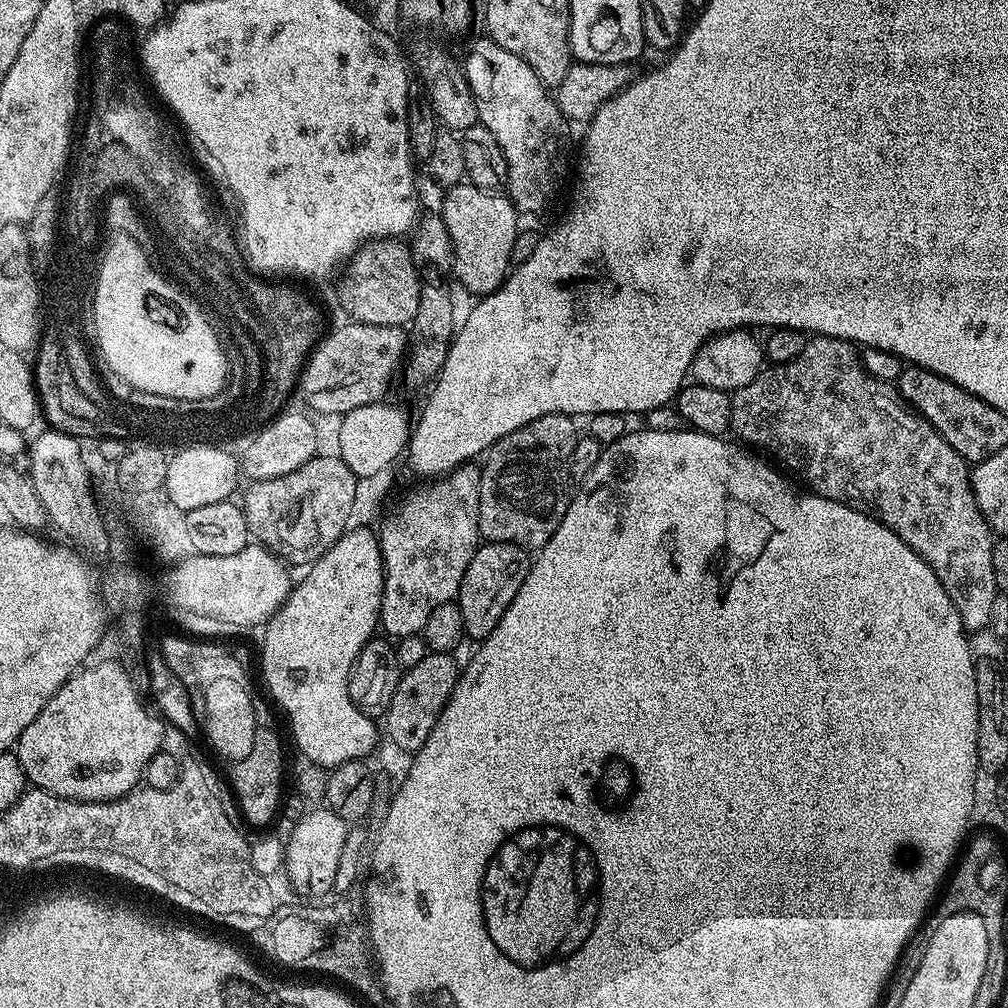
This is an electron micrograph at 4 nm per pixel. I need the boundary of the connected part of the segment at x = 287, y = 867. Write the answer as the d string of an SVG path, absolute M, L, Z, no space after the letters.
M316 806L313 812L308 812L292 828L292 833L286 836L284 845L283 871L288 872L288 880L300 892L324 892L332 888L334 874L338 874L338 857L342 854L342 846L346 843L349 825L338 814L334 814L327 806Z

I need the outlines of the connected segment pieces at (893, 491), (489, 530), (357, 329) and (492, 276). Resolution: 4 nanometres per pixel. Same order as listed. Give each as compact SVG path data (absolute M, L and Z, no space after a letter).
M813 335L809 339L808 345L802 350L802 354L798 354L798 358L794 358L785 364L765 367L754 378L754 382L737 388L735 392L731 393L731 397L731 431L733 433L737 432L741 436L739 439L745 445L751 446L753 449L761 448L761 450L756 450L775 461L781 469L789 468L789 470L784 470L791 473L797 481L800 479L801 482L799 481L799 483L805 489L811 490L815 495L830 498L834 502L842 502L846 506L856 508L867 516L873 516L890 530L894 530L894 534L898 534L898 538L902 538L902 542L906 542L906 546L910 546L910 550L914 550L919 554L934 570L934 574L938 574L938 582L942 582L946 594L950 594L950 598L962 618L962 626L965 632L975 634L975 632L985 631L988 628L990 614L994 610L994 598L998 594L994 580L994 569L991 565L994 531L983 516L982 510L979 509L978 502L975 501L974 490L969 476L969 461L961 458L958 450L954 450L954 446L950 446L950 442L946 442L946 438L942 438L938 434L938 430L934 430L934 426L930 426L930 422L926 422L913 408L908 407L908 403L900 397L899 391L893 385L878 382L878 378L874 378L867 372L860 361L860 352L857 345L852 344L849 340Z
M543 416L508 436L497 440L483 457L480 468L480 513L478 526L485 541L494 544L517 544L519 548L538 550L558 530L568 509L570 477L568 459L578 439L577 421L571 416Z
M347 322L341 328L336 328L332 333L312 348L303 371L299 377L298 392L304 395L304 400L313 408L311 411L325 412L328 416L340 418L360 406L383 401L392 384L392 375L399 373L402 361L406 355L406 332L403 327L368 325L357 322Z
M467 182L449 187L444 194L442 215L452 243L451 271L456 271L457 282L466 291L476 292L477 297L495 292L504 283L513 263L512 251L518 231L515 205L499 191L487 192Z

